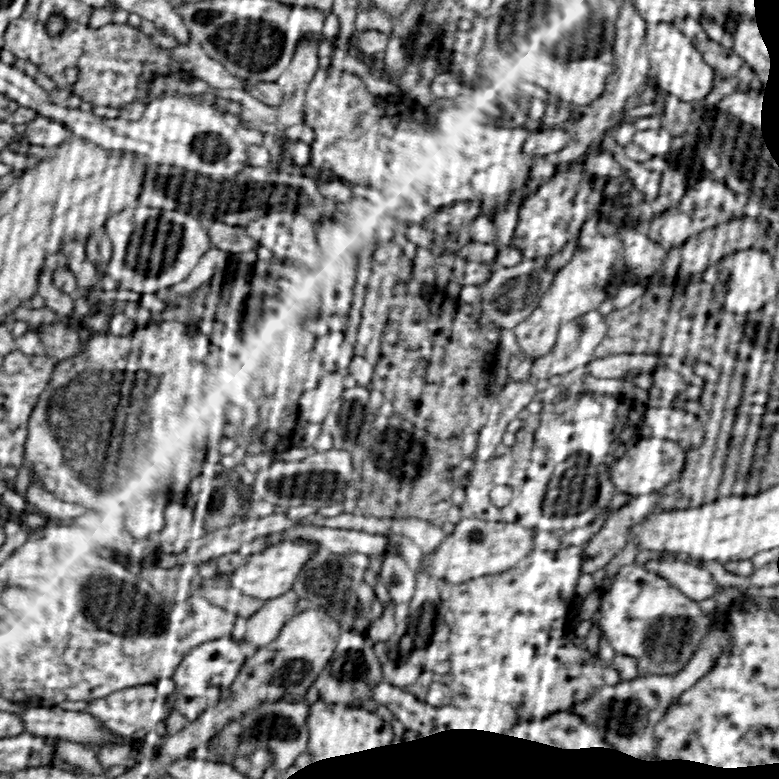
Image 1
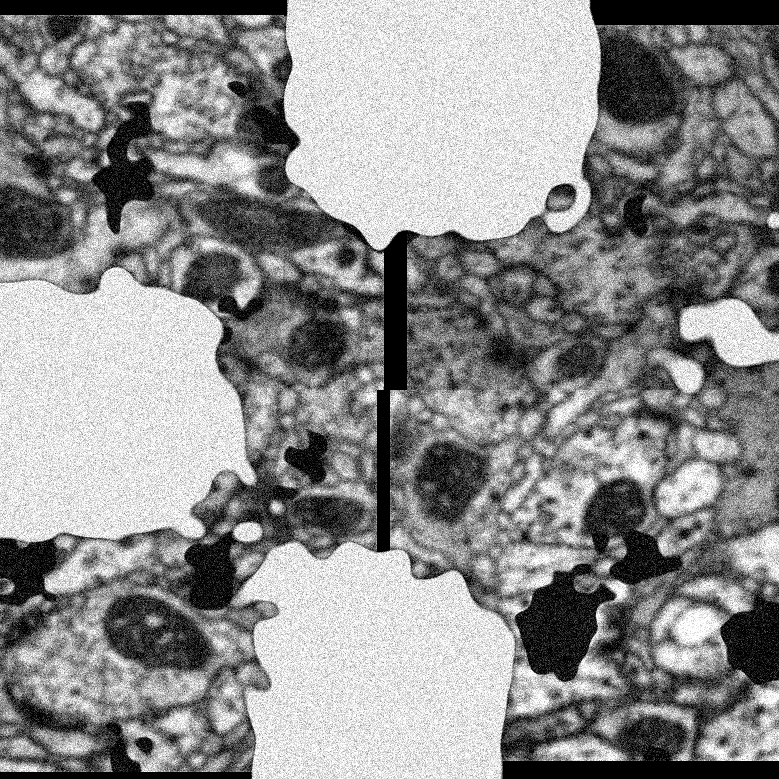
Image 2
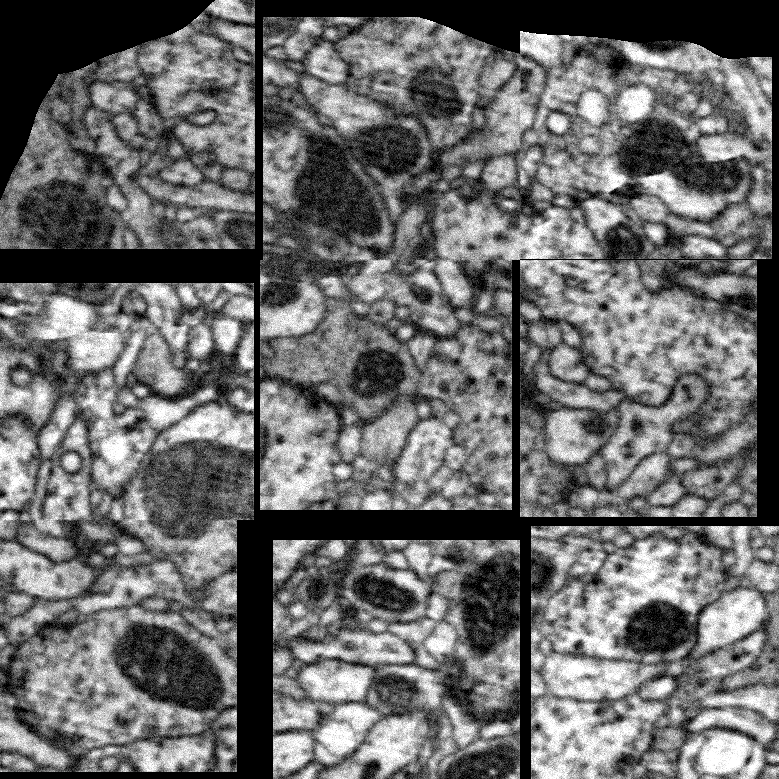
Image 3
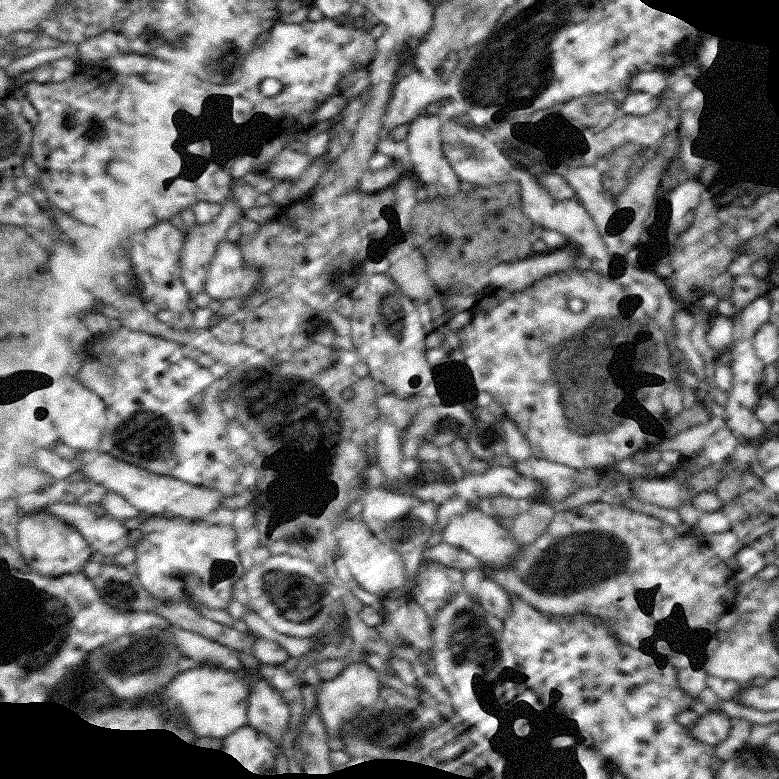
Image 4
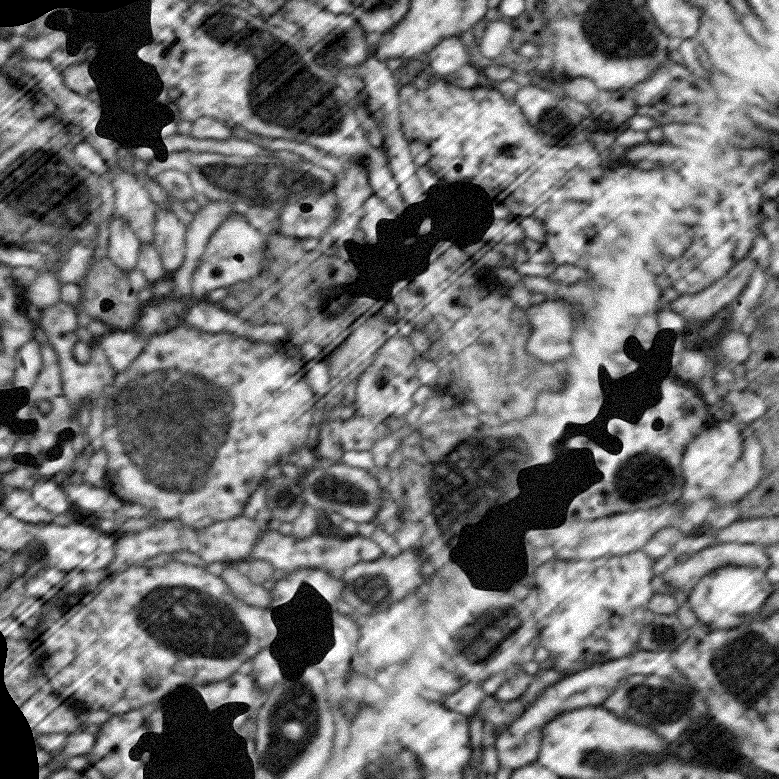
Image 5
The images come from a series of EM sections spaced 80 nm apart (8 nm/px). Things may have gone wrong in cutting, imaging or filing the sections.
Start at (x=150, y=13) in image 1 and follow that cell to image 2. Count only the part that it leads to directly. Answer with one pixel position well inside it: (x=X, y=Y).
(x=199, y=24)

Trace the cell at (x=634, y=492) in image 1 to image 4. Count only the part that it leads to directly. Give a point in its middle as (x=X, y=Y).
(x=79, y=416)

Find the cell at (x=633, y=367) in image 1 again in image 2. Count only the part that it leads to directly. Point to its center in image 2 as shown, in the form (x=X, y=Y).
(x=658, y=394)

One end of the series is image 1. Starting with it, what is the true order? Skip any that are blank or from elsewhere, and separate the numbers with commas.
1, 2, 3, 5, 4

